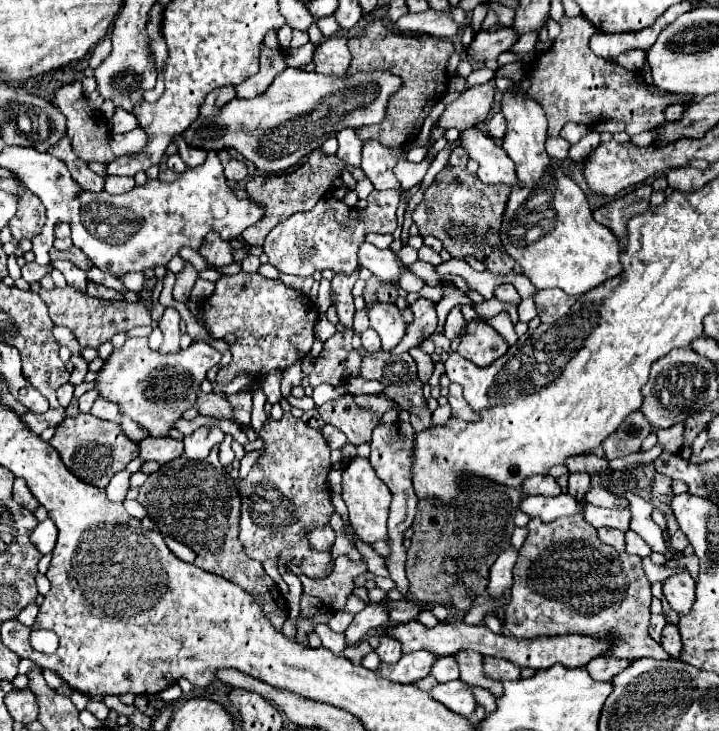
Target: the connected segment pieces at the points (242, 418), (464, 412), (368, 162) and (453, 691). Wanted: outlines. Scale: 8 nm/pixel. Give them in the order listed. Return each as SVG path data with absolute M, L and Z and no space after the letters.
M240 391L236 395L226 397L228 403L232 405L234 411L234 421L240 427L250 427L250 413L252 413L252 393L250 391Z
M458 383L450 385L450 393L448 393L448 403L452 407L452 415L460 417L464 421L474 421L480 419L480 415L476 411L472 411L472 407L466 403L464 395L462 395L462 387Z
M366 141L362 149L362 171L372 181L374 189L400 189L400 183L394 175L394 165L398 157L404 153L404 147L400 149L388 149L376 141Z
M450 681L450 683L440 683L436 685L430 695L444 703L450 711L458 713L458 715L472 715L476 711L476 697L472 693L472 689L468 685L464 685L462 681Z

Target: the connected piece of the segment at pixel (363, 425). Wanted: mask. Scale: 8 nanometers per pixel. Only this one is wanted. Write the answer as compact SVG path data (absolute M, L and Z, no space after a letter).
M344 395L336 401L324 403L322 407L318 407L318 413L326 423L340 429L352 445L370 443L370 435L380 423L380 417L374 411L360 409L354 403L352 395Z

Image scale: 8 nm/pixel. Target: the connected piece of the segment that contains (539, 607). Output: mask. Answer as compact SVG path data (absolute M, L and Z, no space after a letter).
M582 513L554 519L550 523L542 523L540 519L530 519L528 537L520 549L516 567L514 567L514 585L512 585L512 601L506 605L506 629L514 637L554 637L554 635L570 635L582 633L592 637L612 635L612 649L606 657L618 659L670 659L670 655L648 635L650 623L650 581L644 575L642 559L638 555L618 553L614 547L602 543L598 539L596 529L584 519Z

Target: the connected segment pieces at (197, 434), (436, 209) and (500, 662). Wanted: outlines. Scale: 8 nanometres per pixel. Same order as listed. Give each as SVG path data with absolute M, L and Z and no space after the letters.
M200 427L192 435L184 437L184 455L194 461L202 461L208 457L210 449L218 443L222 443L224 433L218 427Z
M446 165L436 181L426 189L422 203L414 209L412 219L420 229L420 235L434 235L444 243L444 249L452 257L472 255L482 261L494 273L508 273L514 267L514 259L506 255L500 241L500 223L508 203L510 187L486 185L476 175L468 173L460 165Z
M486 657L484 659L484 669L486 675L490 675L496 681L516 681L520 679L520 667L506 659L496 659L496 657Z

